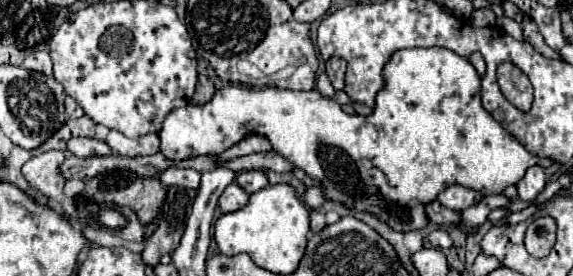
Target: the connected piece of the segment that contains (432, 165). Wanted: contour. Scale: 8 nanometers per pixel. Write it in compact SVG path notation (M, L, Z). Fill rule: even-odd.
M444 47L398 49L384 65L384 87L376 95L372 115L350 115L336 99L322 97L316 89L252 89L242 85L226 85L206 105L186 105L166 115L158 133L162 153L168 159L188 159L196 155L220 155L250 133L268 137L272 149L290 159L308 177L320 183L328 201L340 201L348 209L364 211L392 227L394 231L418 231L428 223L426 203L432 203L440 191L458 183L482 195L500 195L506 187L516 185L528 167L550 167L552 159L528 153L518 139L482 107L480 75L466 57Z

